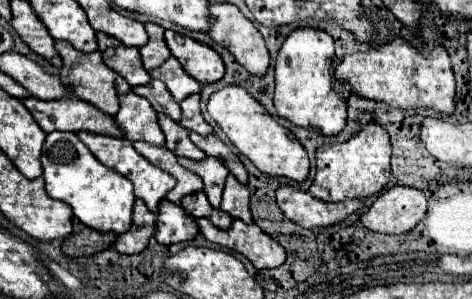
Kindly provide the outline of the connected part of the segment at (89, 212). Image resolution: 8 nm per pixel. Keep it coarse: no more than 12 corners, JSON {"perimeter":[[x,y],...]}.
{"perimeter":[[76,133],[42,149],[46,191],[96,231],[130,229],[130,179]]}

